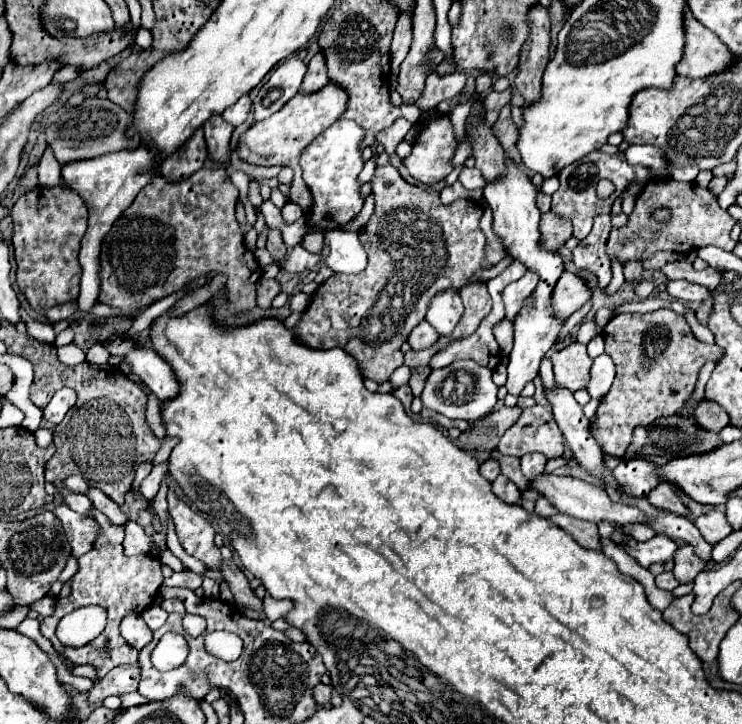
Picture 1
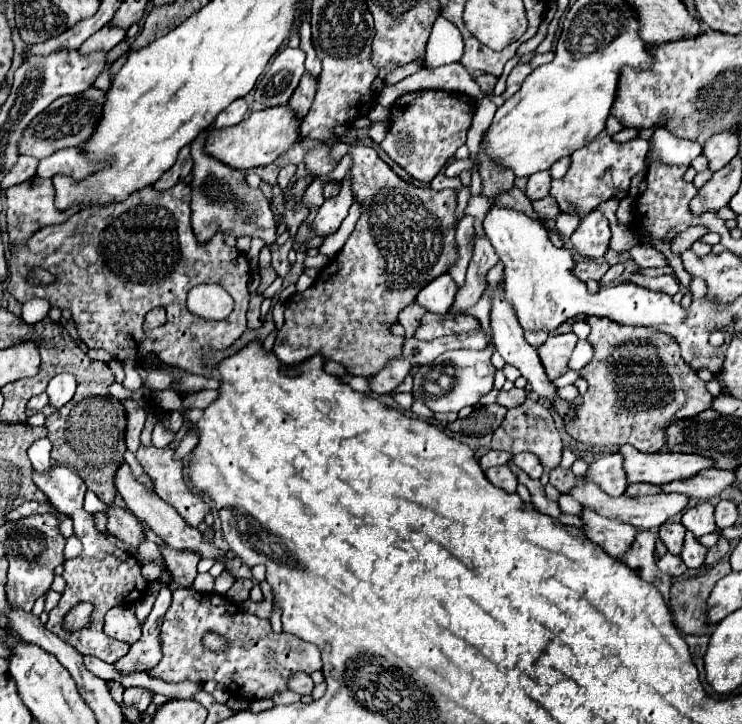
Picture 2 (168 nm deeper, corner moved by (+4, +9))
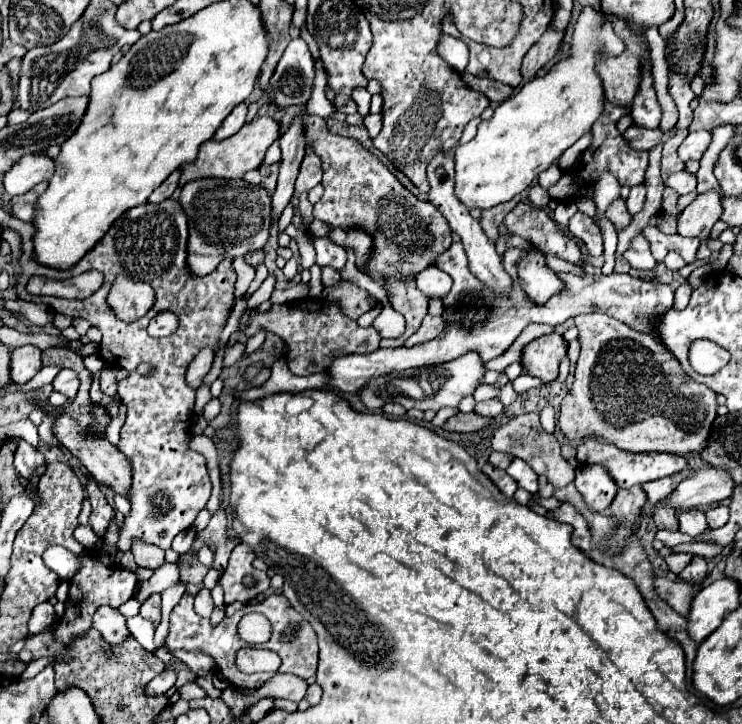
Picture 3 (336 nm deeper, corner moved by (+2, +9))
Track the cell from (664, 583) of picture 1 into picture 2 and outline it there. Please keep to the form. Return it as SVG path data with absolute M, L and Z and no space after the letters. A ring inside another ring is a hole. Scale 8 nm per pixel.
M669 552L663 558L657 560L657 566L659 566L661 572L665 572L665 574L669 574L673 578L683 576L687 572L687 566L683 564L683 560L679 556L675 556L675 554L669 554Z

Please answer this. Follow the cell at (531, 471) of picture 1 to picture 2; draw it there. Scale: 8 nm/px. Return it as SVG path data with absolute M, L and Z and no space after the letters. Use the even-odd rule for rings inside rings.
M517 454L517 456L513 456L513 464L517 466L517 468L521 468L529 478L541 478L541 474L543 474L543 466L537 462L537 458L533 458L533 454Z

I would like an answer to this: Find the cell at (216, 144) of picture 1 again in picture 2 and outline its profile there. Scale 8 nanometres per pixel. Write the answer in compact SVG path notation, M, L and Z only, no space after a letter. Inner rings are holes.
M207 132L201 134L197 142L191 142L193 156L193 178L191 178L191 226L199 244L207 244L217 232L225 238L233 236L235 240L241 236L261 238L267 246L275 244L277 228L273 222L273 212L265 194L257 188L251 188L245 182L245 176L239 170L233 170L215 158L207 156L203 150L203 142Z

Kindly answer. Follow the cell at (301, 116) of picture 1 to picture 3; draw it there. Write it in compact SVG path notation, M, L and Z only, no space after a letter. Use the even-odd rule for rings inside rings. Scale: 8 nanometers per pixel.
M257 116L253 122L247 122L237 134L227 140L207 140L199 148L199 158L187 166L181 166L179 186L197 180L197 178L243 178L245 172L261 166L267 148L279 138L279 124L271 116Z

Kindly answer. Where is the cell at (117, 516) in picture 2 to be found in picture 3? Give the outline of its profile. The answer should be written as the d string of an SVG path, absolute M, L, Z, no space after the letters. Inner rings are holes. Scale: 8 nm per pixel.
M133 542L131 546L131 554L135 556L137 566L143 568L157 568L159 562L163 562L163 550L159 550L159 546L151 546L151 544L143 544L143 542Z

